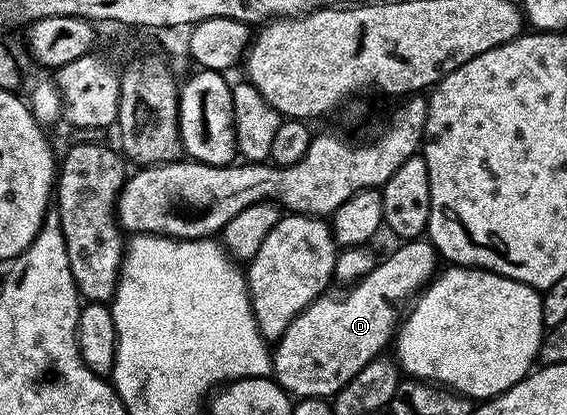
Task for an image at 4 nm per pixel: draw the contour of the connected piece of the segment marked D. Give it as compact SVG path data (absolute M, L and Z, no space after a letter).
M430 239L409 240L398 246L400 248L393 249L384 260L382 257L375 268L365 274L365 278L355 281L343 290L340 296L318 296L304 312L293 318L293 322L289 322L285 334L281 334L273 348L273 379L283 387L284 392L295 398L334 397L335 393L340 392L369 361L384 351L386 344L388 347L392 343L401 323L399 304L406 305L412 297L422 292L435 279L441 264L441 257Z

